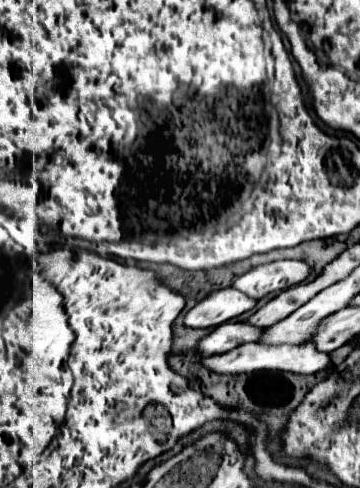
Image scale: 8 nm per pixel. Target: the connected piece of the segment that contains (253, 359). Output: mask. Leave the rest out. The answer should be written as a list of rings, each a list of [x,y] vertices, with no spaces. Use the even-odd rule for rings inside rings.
[[[246,343],[246,345],[240,345],[232,351],[228,351],[228,353],[222,353],[222,355],[200,357],[198,363],[218,375],[240,375],[240,373],[254,373],[254,371],[292,371],[292,373],[310,375],[310,373],[324,369],[330,363],[330,355],[312,349],[312,345],[308,345],[308,343],[304,343],[304,345],[274,345],[274,347],[260,345],[260,343]]]

